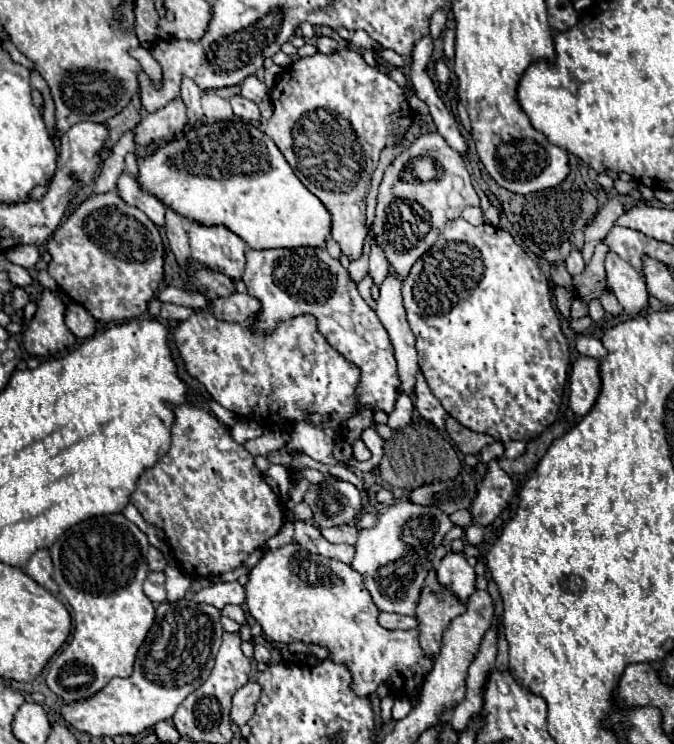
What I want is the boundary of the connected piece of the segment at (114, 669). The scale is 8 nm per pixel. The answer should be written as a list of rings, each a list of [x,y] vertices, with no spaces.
[[[108,514],[84,520],[66,530],[50,548],[54,562],[54,580],[60,586],[60,594],[70,604],[74,618],[72,638],[54,658],[50,672],[46,676],[48,688],[64,702],[88,698],[102,690],[106,682],[110,682],[110,678],[132,674],[138,648],[144,642],[150,626],[154,624],[154,604],[142,590],[142,584],[148,576],[148,548],[150,544],[146,534],[128,518],[124,518],[124,514]]]

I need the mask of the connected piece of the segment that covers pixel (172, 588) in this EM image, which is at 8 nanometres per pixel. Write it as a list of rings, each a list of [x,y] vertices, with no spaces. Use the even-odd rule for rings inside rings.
[[[170,564],[166,570],[166,592],[168,592],[168,600],[176,602],[180,598],[186,596],[188,588],[190,588],[190,578],[180,570],[178,564]]]

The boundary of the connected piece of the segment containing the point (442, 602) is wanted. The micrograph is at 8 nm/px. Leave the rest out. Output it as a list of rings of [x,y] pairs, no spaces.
[[[434,568],[426,580],[428,582],[416,608],[416,618],[420,622],[420,646],[428,658],[436,658],[442,646],[444,630],[456,616],[464,614],[466,606],[460,604],[444,586],[440,586]]]

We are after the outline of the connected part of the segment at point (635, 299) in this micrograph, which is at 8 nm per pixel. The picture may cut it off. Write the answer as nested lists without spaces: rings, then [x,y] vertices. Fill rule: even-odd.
[[[608,252],[606,256],[606,278],[608,288],[614,292],[626,314],[640,314],[648,308],[650,294],[644,278],[614,252]]]

